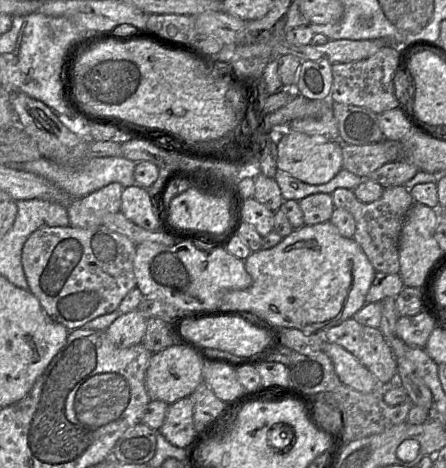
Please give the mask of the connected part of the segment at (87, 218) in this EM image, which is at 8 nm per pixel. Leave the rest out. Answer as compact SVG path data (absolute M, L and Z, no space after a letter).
M114 182L82 198L74 199L67 206L70 226L91 229L102 225L107 215L120 211L123 190L121 184Z

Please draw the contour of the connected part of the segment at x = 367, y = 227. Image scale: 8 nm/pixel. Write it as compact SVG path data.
M405 186L385 188L380 199L364 204L354 195L353 190L338 188L332 194L335 208L345 209L353 216L356 224L353 239L362 248L376 272L399 274L399 238L410 208L415 203Z

